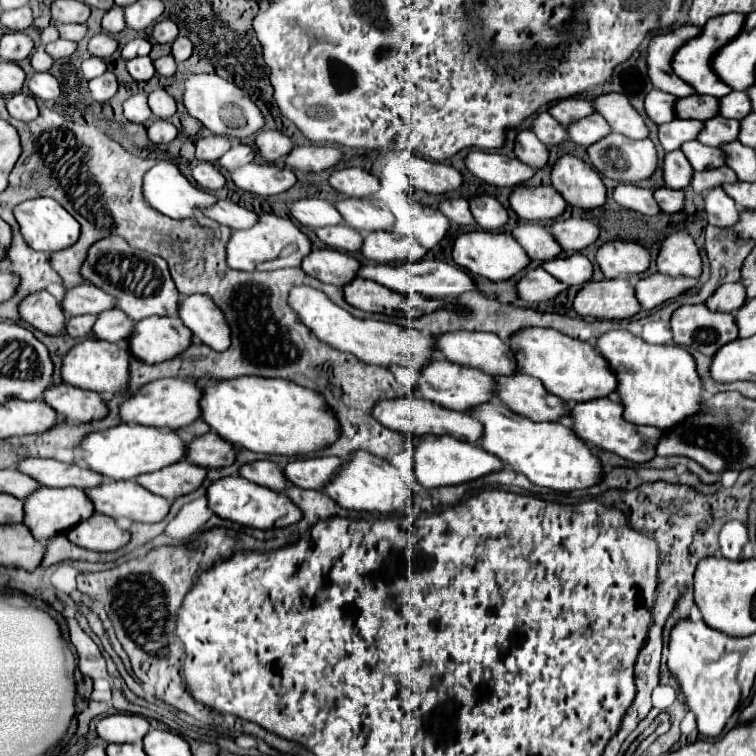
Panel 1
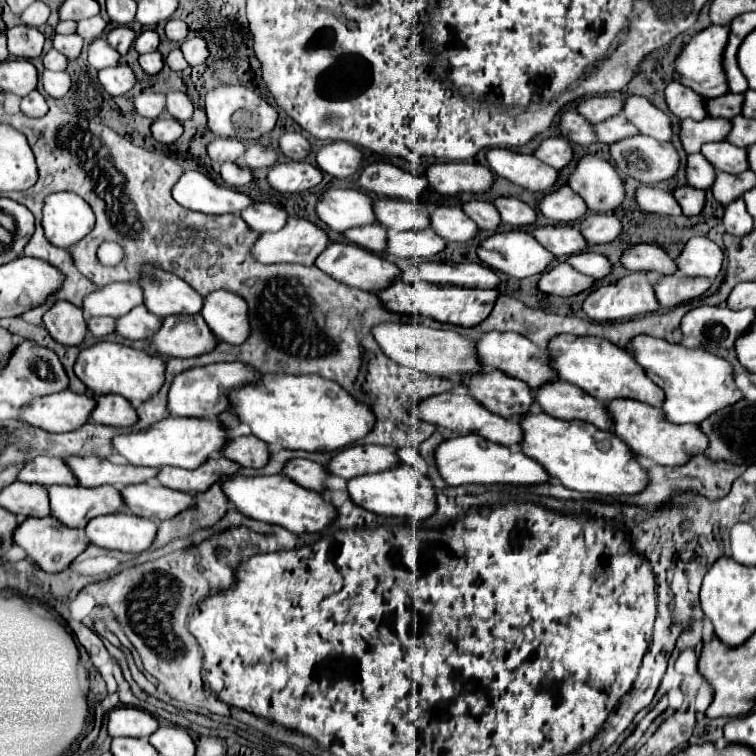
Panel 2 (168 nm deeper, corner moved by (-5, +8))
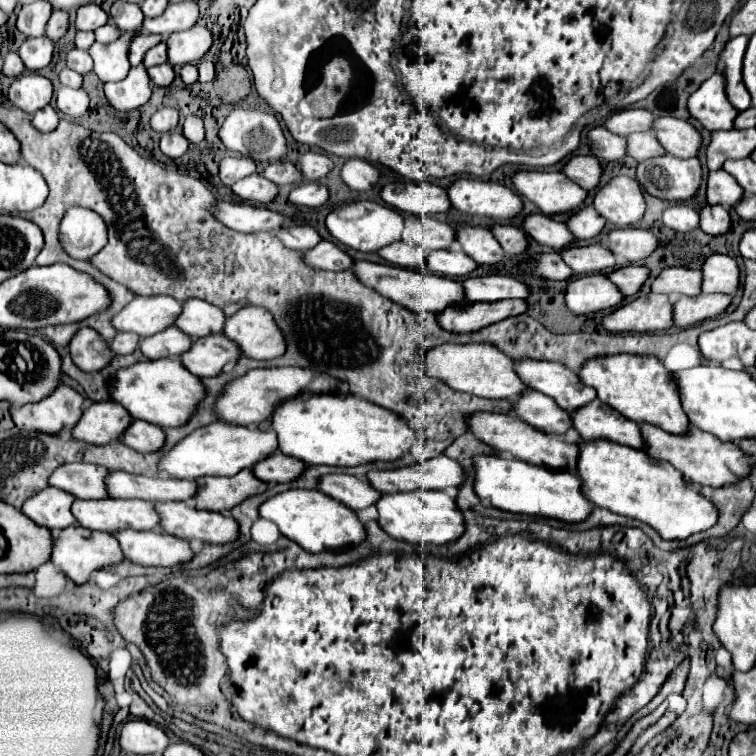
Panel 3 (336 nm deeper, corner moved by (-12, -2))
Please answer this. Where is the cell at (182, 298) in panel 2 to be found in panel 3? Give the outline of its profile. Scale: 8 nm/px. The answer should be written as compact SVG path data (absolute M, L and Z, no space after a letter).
M204 300L184 302L184 310L176 320L176 326L192 338L202 338L210 334L220 334L224 330L226 316L218 306Z

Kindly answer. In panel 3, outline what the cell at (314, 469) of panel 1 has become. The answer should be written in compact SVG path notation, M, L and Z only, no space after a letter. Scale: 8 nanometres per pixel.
M442 454L428 462L414 464L408 468L384 470L384 472L374 470L368 474L368 480L382 494L394 494L412 490L444 490L448 486L460 488L466 476L464 468L456 460Z

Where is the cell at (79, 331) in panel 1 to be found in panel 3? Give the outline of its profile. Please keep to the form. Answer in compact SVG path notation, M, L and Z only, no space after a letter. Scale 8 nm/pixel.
M120 332L116 334L116 338L110 342L110 348L114 354L132 354L138 344L140 344L140 336L134 332Z

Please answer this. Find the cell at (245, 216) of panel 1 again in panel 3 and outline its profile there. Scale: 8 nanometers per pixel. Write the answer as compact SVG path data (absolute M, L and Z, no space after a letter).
M288 226L276 232L280 240L284 240L284 246L294 250L310 250L314 248L322 238L312 226Z

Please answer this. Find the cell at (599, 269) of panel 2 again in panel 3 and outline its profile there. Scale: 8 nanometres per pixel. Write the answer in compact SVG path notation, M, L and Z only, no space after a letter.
M626 266L618 268L608 278L620 288L620 292L624 292L626 296L634 296L636 292L640 292L642 284L650 278L650 270L646 266Z

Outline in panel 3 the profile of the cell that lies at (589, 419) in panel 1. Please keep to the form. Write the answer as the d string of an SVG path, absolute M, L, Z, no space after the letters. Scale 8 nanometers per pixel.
M650 424L640 426L640 428L644 432L644 438L648 440L646 454L656 460L670 462L676 470L680 470L684 474L684 480L688 480L688 482L696 482L700 486L722 488L722 486L736 484L736 482L748 478L754 468L754 458L750 454L746 454L738 444L722 442L716 436L702 432L698 428L692 428L684 436L668 434L668 432L664 432L656 426L650 426Z

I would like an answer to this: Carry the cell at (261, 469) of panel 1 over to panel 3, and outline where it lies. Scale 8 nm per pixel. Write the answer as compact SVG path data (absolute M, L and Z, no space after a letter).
M328 474L320 482L320 490L334 500L346 504L352 510L364 510L380 500L380 492L368 484L368 480L360 480L348 474Z

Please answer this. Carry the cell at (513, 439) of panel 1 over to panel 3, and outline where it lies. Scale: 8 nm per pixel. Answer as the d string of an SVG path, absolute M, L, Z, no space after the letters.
M596 440L596 444L582 442L580 444L580 456L578 456L578 476L584 480L584 492L588 492L588 500L592 500L594 506L606 508L614 514L636 518L648 526L652 526L662 540L686 540L688 536L696 532L704 532L712 528L718 522L718 508L714 502L706 496L702 496L698 490L690 488L690 484L684 480L682 472L672 468L672 464L650 458L644 450L628 448L622 444L612 444L608 440Z

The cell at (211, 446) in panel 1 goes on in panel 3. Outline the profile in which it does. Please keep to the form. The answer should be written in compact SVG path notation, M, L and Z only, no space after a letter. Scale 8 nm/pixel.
M276 452L270 458L266 458L260 464L256 464L254 474L256 474L256 478L266 480L266 482L274 482L274 484L292 482L292 480L300 478L300 474L306 470L306 466L308 464L304 464L298 458L292 458L292 456L286 456L282 452Z

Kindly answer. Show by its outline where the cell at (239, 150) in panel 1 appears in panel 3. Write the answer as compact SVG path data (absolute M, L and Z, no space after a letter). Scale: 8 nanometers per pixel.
M278 160L278 162L268 164L268 168L264 170L264 176L266 176L270 182L278 184L278 186L282 186L282 184L294 186L294 184L300 184L300 182L304 180L302 172L300 172L294 164L284 162L284 160Z

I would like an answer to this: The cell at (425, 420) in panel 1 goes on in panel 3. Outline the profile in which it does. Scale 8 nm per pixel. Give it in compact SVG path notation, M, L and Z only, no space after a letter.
M476 412L470 416L470 432L486 442L488 446L500 450L504 456L524 460L530 464L540 464L544 468L554 468L554 470L576 470L576 460L578 460L578 446L568 444L560 438L550 438L546 432L540 432L538 428L532 428L528 422L512 416L512 414L496 414L496 412Z

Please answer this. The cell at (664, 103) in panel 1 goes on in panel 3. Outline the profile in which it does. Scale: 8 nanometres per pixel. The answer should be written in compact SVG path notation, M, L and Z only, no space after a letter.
M716 72L710 76L690 98L688 110L708 130L732 130L738 110L730 104L724 94L724 74Z

